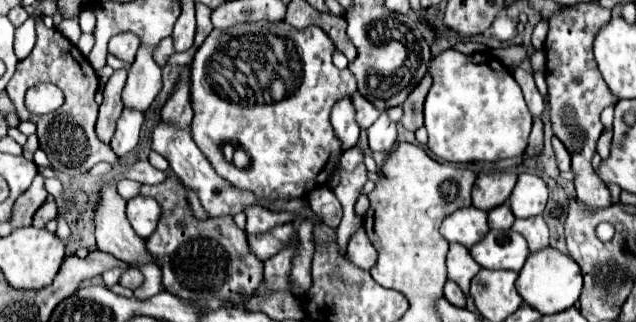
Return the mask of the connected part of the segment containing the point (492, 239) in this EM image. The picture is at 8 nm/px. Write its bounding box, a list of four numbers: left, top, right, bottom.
[469,230,529,272]

